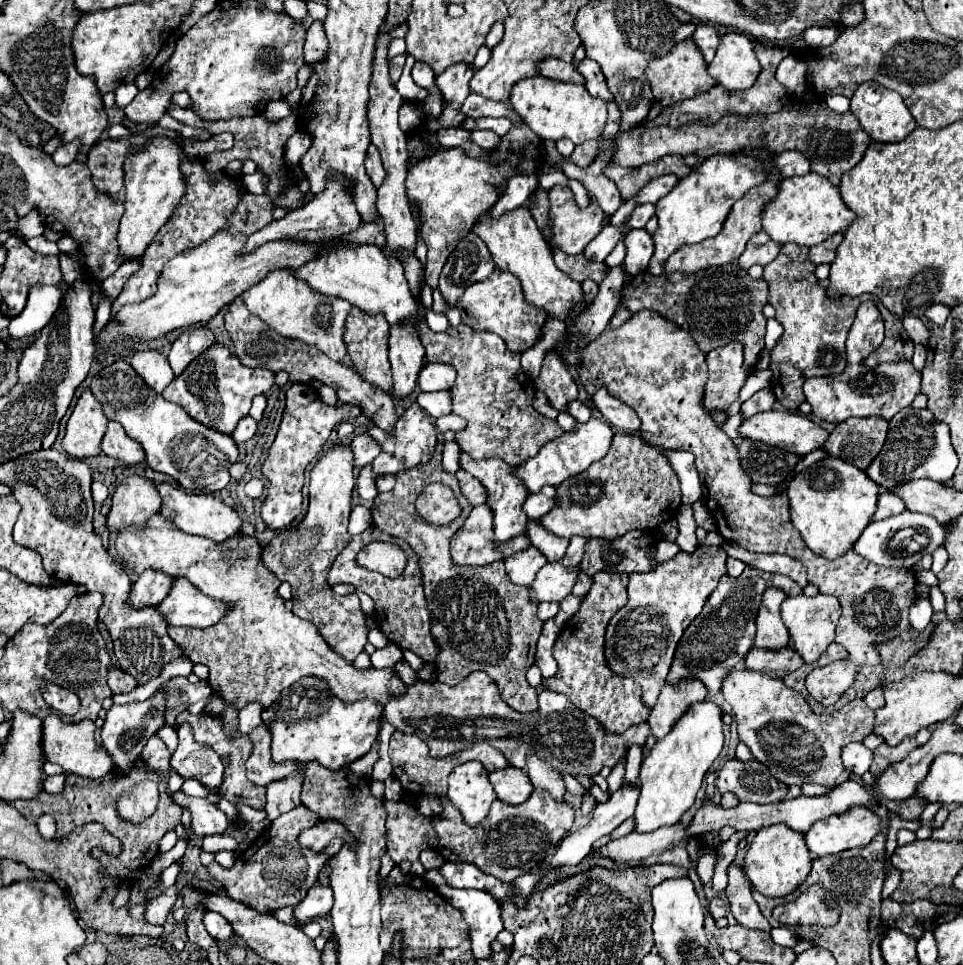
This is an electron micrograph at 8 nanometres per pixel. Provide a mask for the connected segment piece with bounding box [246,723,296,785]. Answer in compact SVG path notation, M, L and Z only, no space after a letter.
M266 723L252 729L248 737L252 741L252 753L246 761L246 767L248 767L248 779L252 783L268 785L272 779L278 779L296 771L296 763L292 761L280 761L280 763L272 761L272 755L270 755L272 733Z

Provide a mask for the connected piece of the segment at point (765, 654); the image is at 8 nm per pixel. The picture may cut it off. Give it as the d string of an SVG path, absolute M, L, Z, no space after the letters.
M752 647L752 651L746 655L746 669L760 671L778 679L784 679L788 673L796 671L802 665L804 659L790 647L782 647L778 651Z

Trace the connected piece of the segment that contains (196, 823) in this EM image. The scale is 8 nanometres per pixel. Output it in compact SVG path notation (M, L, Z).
M176 791L172 799L180 807L188 807L192 813L192 825L190 831L198 837L204 835L222 835L228 829L228 819L226 815L212 805L208 799L198 799L198 797L188 797L182 791Z

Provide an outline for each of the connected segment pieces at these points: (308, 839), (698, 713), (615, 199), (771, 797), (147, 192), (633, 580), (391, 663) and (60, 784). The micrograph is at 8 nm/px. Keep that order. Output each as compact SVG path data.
M320 821L316 827L304 829L300 833L300 845L312 851L322 851L334 837L342 837L344 843L352 847L352 839L348 839L348 831L344 831L340 823L332 823L332 821Z
M704 699L690 705L688 711L674 723L670 733L656 741L640 771L640 799L634 813L638 833L674 825L692 807L706 771L722 751L722 715L724 713L718 703Z
M544 141L543 148L546 160L559 163L568 178L580 181L605 213L612 215L616 212L622 203L622 199L615 183L608 179L603 172L615 149L603 152L592 165L581 168L569 159L562 157L558 153L554 141Z
M756 759L750 763L728 761L718 773L716 787L720 793L734 793L740 801L754 803L774 803L782 801L788 793L788 787L776 781L768 767L758 763Z
M154 137L148 147L126 159L126 177L124 177L126 211L118 231L120 255L124 255L126 261L144 255L146 247L152 243L160 227L170 219L176 203L180 203L184 195L184 179L180 173L182 153L184 153L182 147L170 141L168 137Z
M712 545L696 547L694 553L682 551L666 563L660 563L652 573L634 573L630 577L630 599L626 607L612 617L606 631L606 659L616 675L630 677L642 687L642 701L646 707L654 707L684 629L700 615L724 573L726 551Z
M390 643L384 649L376 649L370 659L372 659L372 665L376 669L388 669L388 667L392 669L392 667L396 667L398 661L404 659L404 655L402 655L402 649L400 647L396 647L396 645Z
M66 775L46 777L46 781L42 783L42 789L48 791L48 793L62 793L62 789L64 789L64 779L66 779Z

